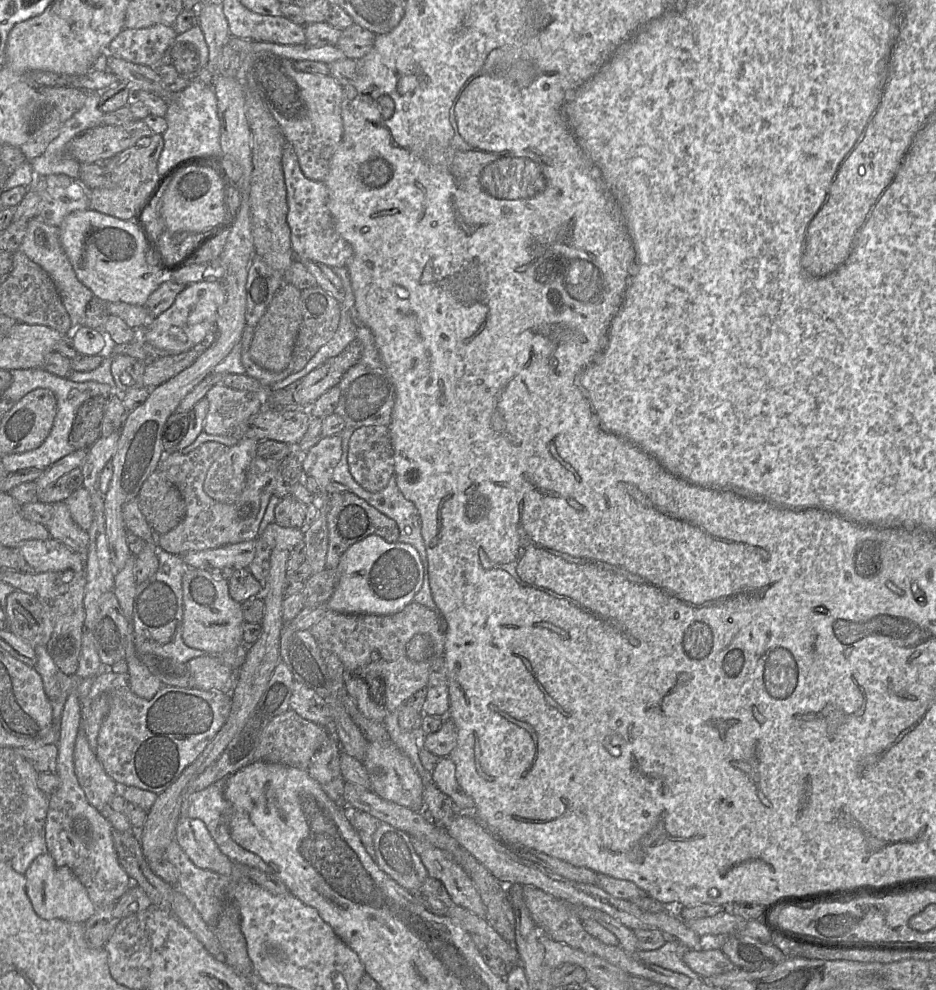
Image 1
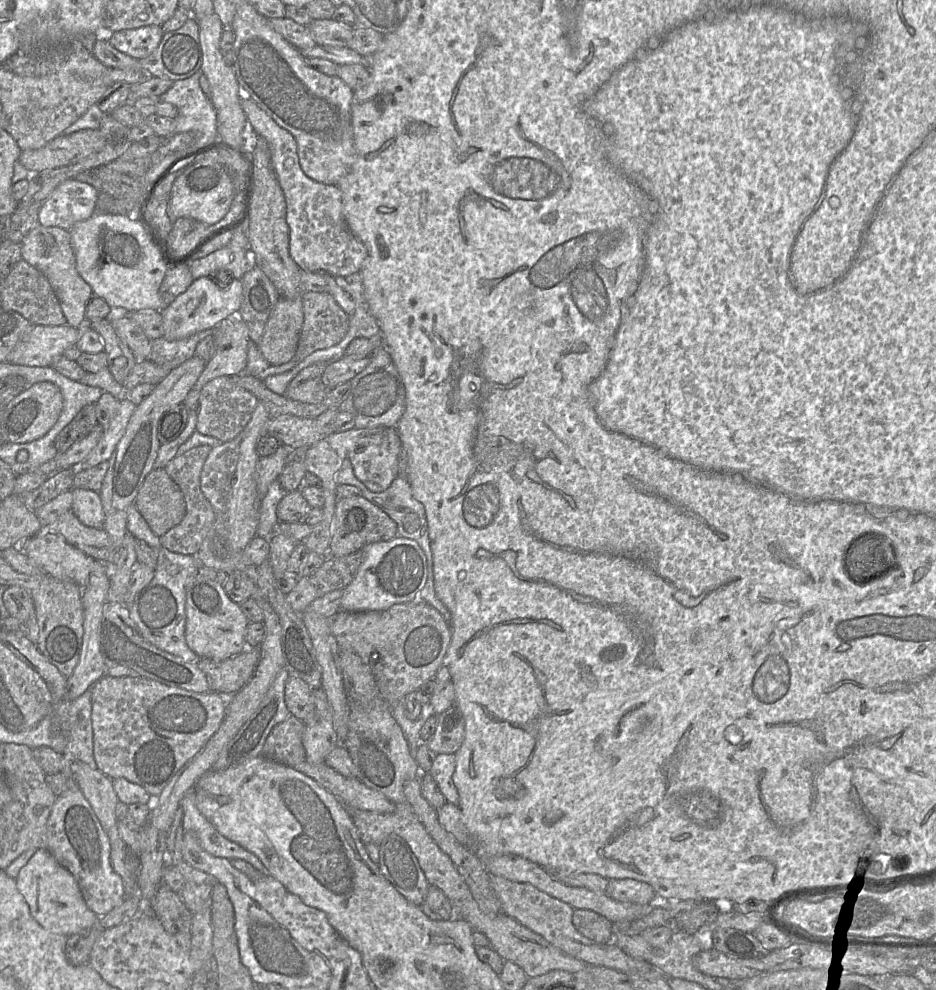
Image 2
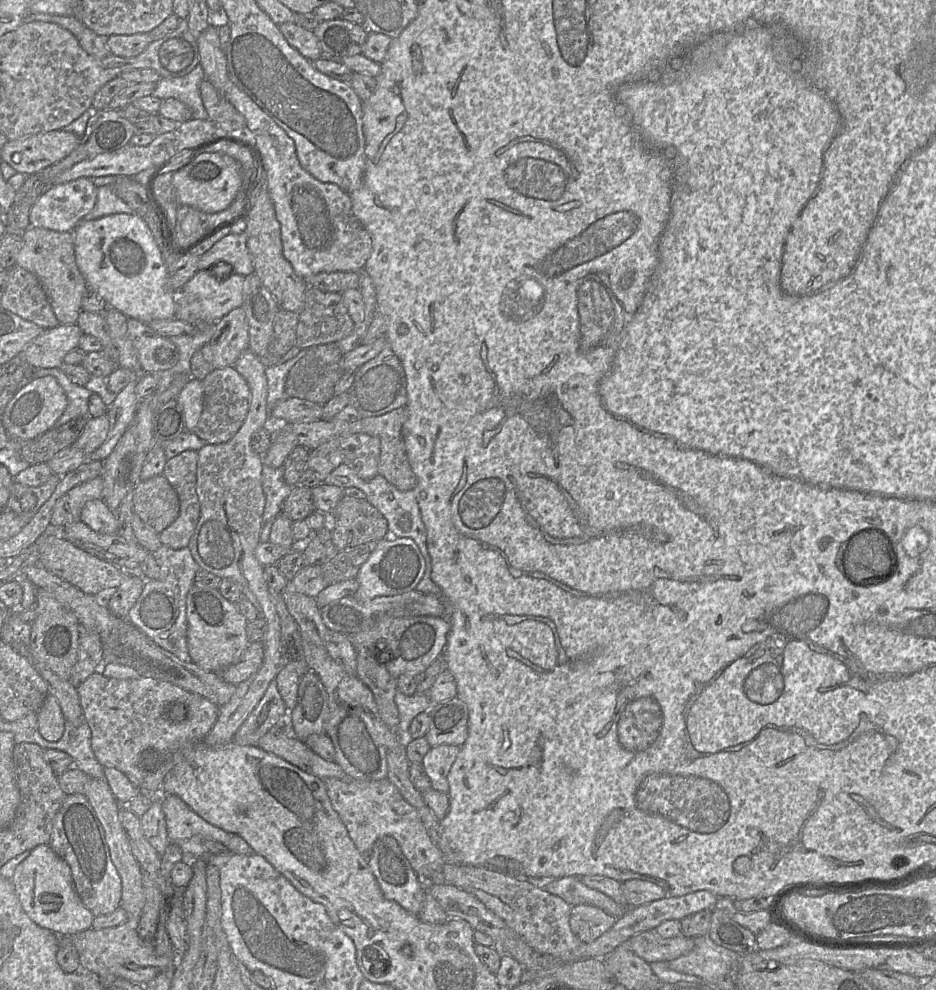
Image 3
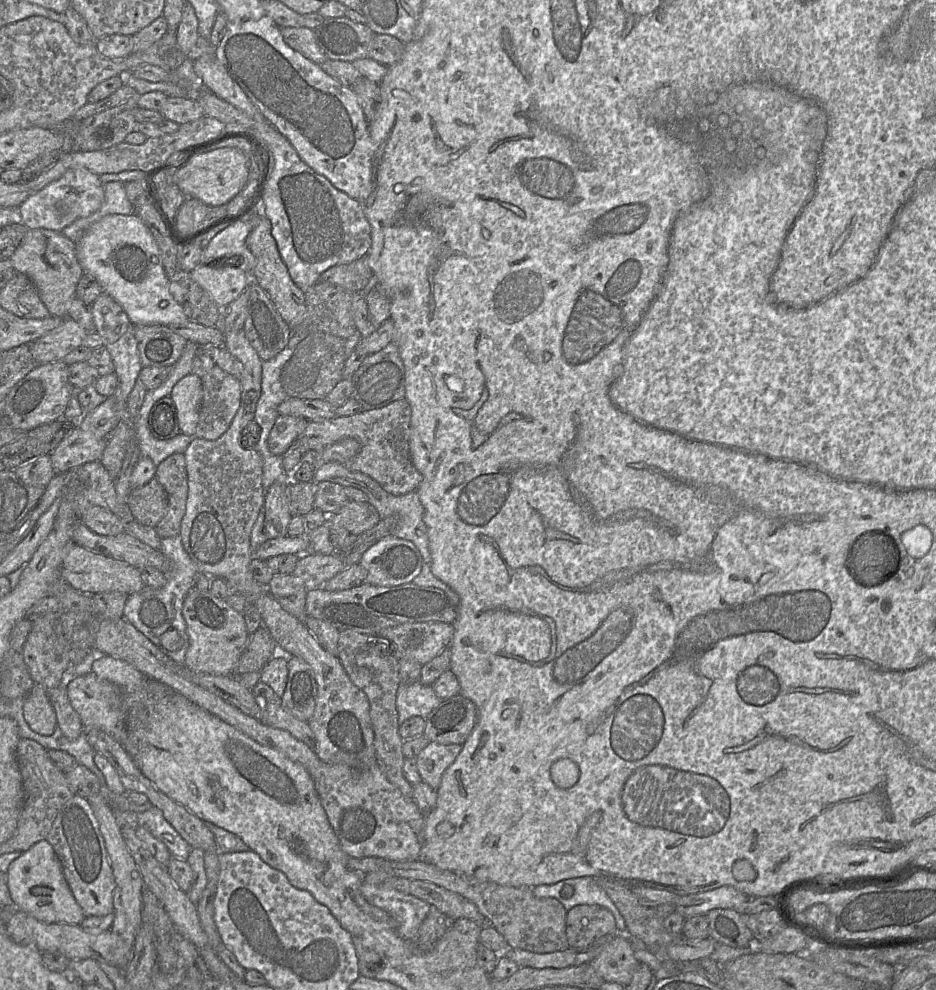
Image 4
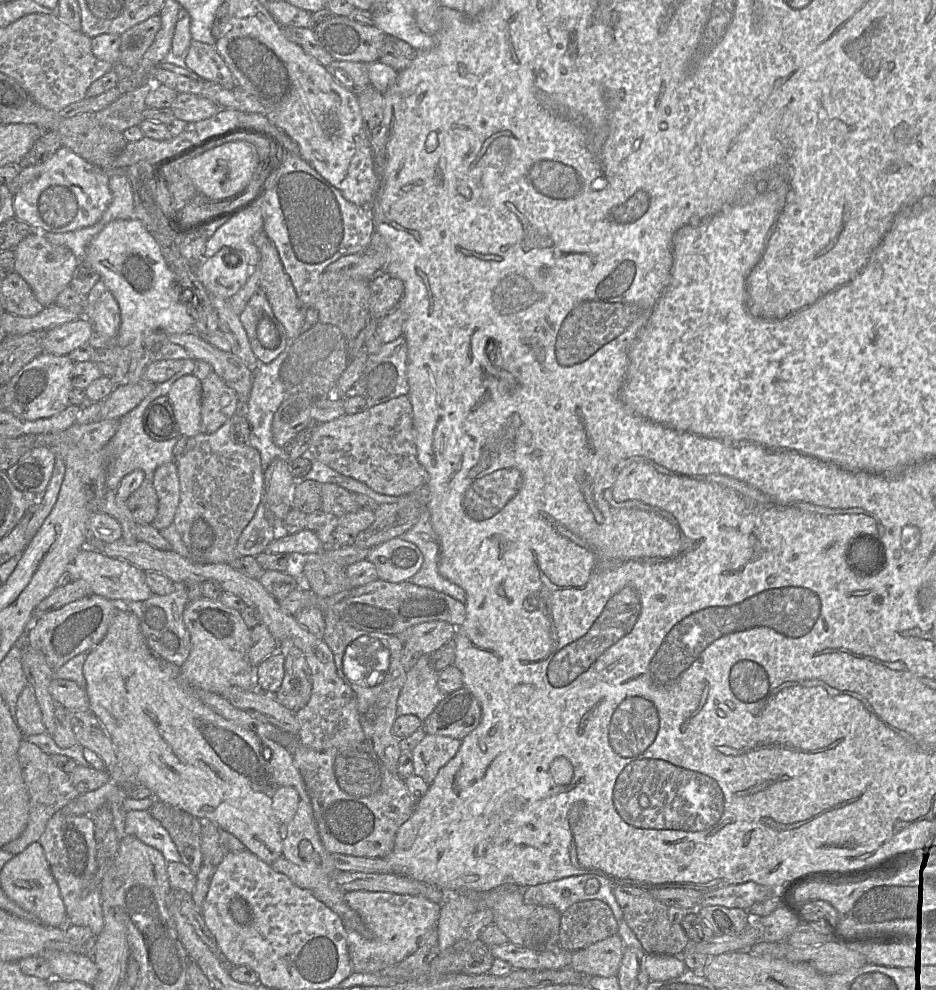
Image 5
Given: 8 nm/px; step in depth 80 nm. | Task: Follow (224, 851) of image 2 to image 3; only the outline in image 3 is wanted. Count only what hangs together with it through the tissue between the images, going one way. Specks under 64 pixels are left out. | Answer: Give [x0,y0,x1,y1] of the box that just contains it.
[162,795,254,863]

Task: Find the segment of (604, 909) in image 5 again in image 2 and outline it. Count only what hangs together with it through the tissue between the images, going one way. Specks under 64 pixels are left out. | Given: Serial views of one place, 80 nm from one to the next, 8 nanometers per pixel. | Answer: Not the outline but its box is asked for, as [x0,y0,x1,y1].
[572,909,613,943]

